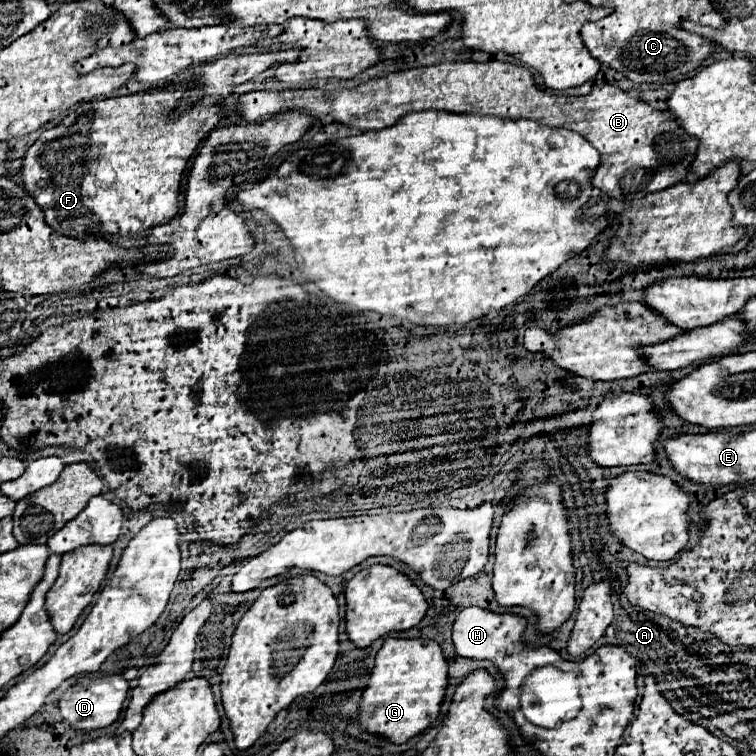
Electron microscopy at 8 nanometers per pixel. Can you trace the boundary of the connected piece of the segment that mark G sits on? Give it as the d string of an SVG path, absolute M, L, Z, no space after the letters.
M385 639L383 647L379 649L375 657L375 667L369 677L369 685L363 691L361 703L359 703L359 725L371 735L385 737L387 741L401 745L407 743L411 737L425 731L439 715L441 701L445 697L447 689L447 661L441 653L441 647L435 641L429 641L425 645L423 639Z

